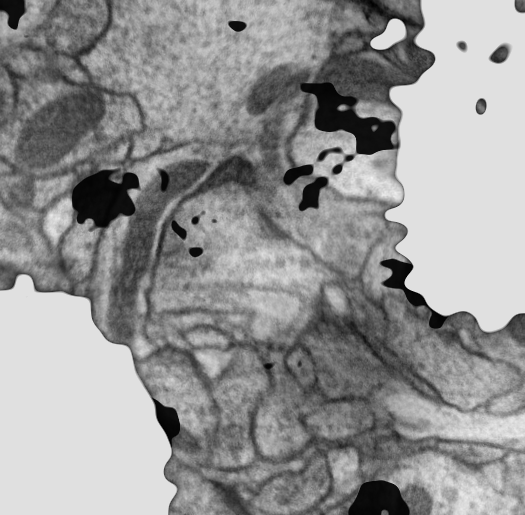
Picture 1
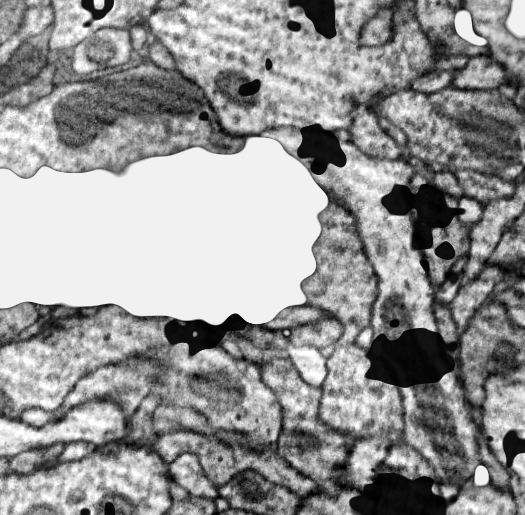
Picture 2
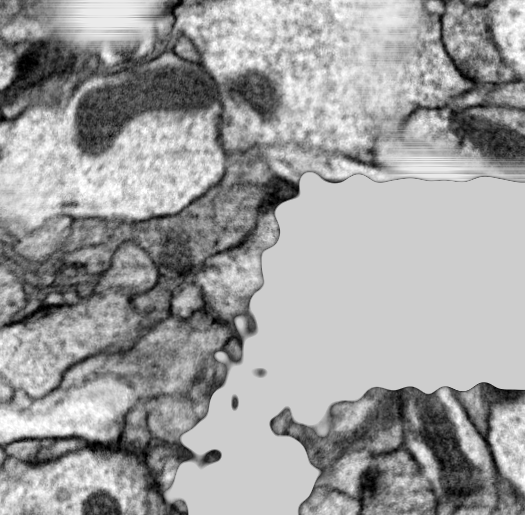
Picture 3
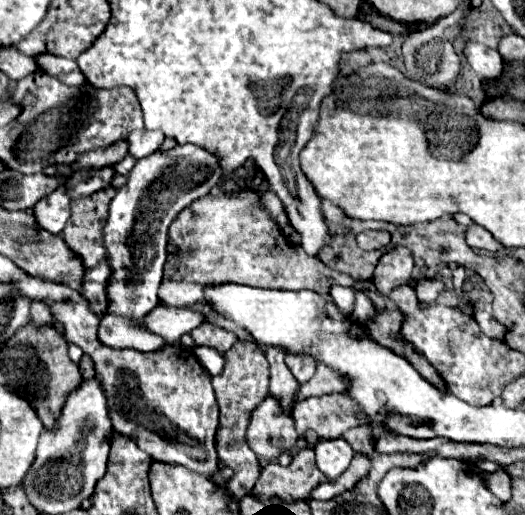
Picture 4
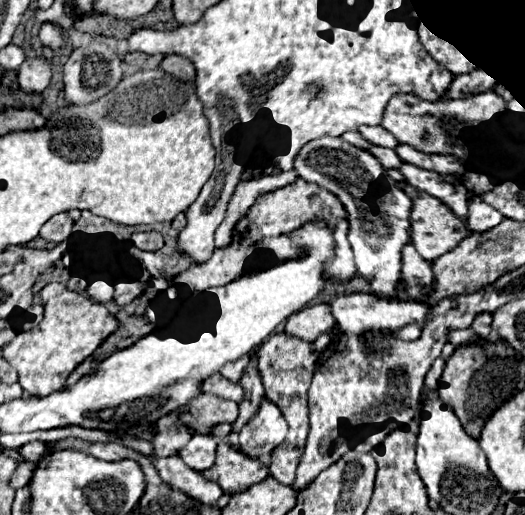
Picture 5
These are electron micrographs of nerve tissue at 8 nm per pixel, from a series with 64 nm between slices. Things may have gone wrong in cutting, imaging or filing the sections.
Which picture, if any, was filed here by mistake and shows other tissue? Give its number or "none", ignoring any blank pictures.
none

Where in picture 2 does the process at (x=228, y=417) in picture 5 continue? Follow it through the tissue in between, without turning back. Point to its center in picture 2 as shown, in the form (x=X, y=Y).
(x=172, y=415)

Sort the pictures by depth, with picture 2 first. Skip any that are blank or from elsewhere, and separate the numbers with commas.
2, 3, 1, 4, 5

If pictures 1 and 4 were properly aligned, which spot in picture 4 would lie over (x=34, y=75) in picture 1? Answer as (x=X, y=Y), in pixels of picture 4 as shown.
(x=31, y=80)

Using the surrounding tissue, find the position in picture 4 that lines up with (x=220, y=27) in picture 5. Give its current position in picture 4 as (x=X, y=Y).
(x=312, y=25)

